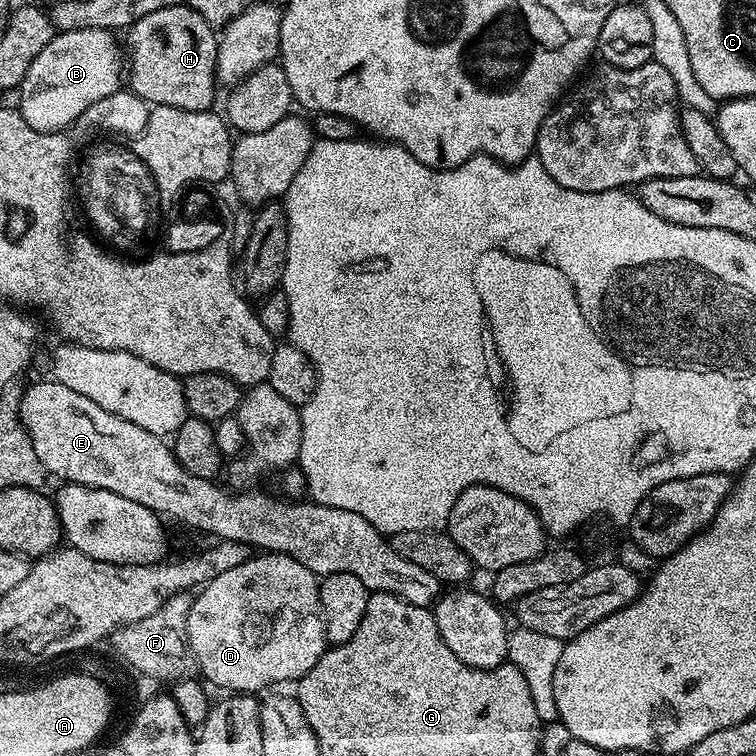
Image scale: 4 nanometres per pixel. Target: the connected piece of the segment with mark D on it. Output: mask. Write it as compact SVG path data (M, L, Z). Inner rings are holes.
M281 552L253 555L252 559L242 562L242 566L234 566L234 570L226 570L226 574L218 574L195 593L190 614L188 615L188 647L192 649L192 656L196 660L199 675L205 676L212 684L220 688L228 688L232 694L260 694L265 690L272 690L275 684L284 684L287 680L298 682L318 662L318 658L326 650L324 639L324 620L320 617L320 580L302 566L302 562L294 562L294 558L282 555Z

